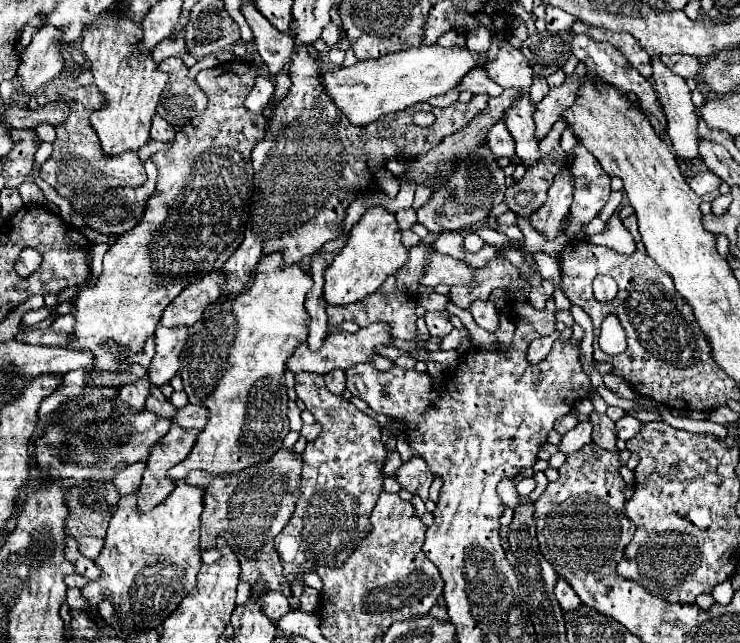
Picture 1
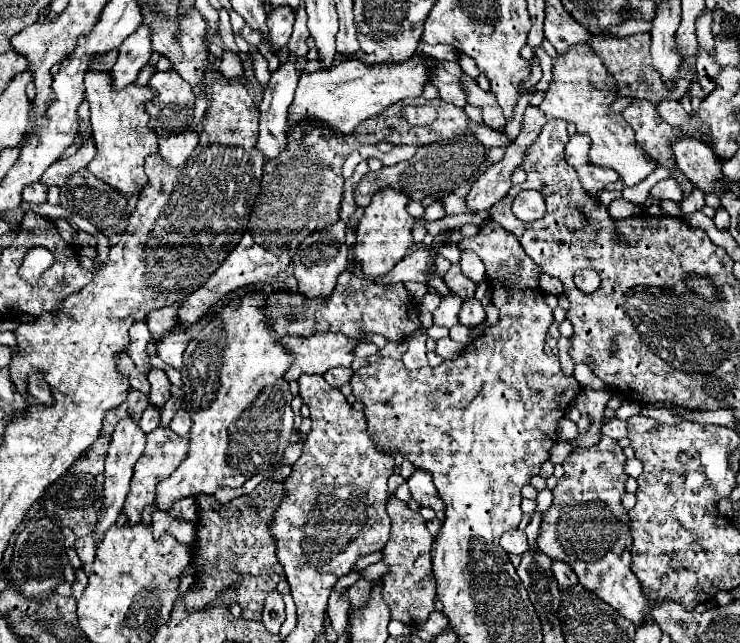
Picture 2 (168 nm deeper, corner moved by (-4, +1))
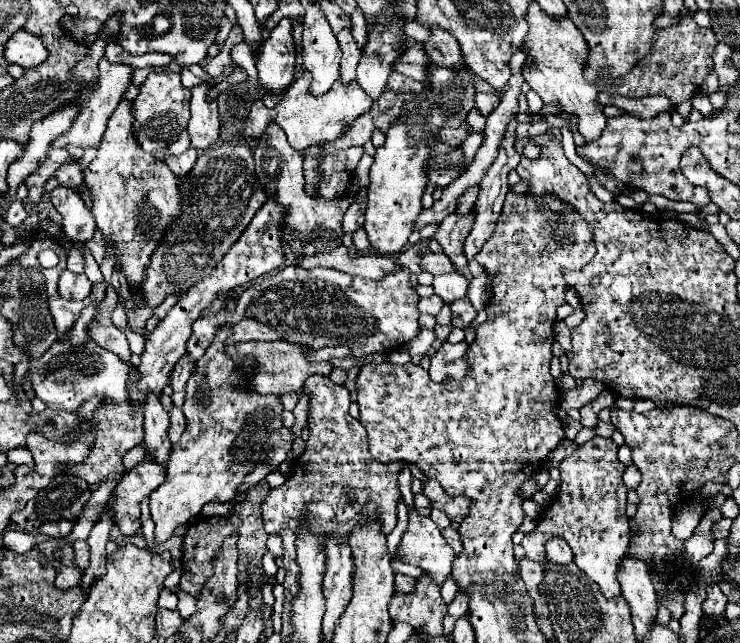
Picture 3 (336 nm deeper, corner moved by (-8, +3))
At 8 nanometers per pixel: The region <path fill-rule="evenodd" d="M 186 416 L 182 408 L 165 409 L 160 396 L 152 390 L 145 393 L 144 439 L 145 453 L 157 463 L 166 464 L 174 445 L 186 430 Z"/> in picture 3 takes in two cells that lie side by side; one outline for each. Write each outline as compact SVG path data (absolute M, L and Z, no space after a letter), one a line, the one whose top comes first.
M152 390L145 393L144 439L145 453L157 463L166 464L173 449L168 434L171 424L169 410L165 409L160 396Z
M172 406L169 409L169 415L171 417L171 424L169 429L168 438L172 442L172 446L177 445L180 442L180 438L186 430L186 416L182 412L182 408Z

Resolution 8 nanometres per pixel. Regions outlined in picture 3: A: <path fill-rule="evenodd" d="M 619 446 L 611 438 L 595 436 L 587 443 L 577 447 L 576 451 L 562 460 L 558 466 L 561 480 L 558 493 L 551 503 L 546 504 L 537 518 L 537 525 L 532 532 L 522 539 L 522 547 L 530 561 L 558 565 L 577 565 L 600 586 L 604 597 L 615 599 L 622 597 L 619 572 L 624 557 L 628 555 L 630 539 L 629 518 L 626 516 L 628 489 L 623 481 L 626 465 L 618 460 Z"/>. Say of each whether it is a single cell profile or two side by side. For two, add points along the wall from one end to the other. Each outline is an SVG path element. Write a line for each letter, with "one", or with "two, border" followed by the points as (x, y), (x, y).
A: two, border (545, 561), (544, 545), (551, 538), (560, 537), (573, 552), (573, 563)

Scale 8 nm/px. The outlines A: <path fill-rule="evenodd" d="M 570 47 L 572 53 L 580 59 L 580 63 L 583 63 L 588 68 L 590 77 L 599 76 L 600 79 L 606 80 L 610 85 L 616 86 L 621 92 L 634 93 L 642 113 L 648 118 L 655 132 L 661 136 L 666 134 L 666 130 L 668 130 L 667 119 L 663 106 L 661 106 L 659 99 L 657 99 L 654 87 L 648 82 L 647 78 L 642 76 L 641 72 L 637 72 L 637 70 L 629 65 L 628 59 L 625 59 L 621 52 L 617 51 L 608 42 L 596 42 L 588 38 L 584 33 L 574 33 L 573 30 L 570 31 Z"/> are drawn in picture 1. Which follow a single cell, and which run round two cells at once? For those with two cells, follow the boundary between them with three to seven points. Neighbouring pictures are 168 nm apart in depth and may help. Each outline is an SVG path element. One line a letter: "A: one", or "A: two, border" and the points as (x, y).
A: one

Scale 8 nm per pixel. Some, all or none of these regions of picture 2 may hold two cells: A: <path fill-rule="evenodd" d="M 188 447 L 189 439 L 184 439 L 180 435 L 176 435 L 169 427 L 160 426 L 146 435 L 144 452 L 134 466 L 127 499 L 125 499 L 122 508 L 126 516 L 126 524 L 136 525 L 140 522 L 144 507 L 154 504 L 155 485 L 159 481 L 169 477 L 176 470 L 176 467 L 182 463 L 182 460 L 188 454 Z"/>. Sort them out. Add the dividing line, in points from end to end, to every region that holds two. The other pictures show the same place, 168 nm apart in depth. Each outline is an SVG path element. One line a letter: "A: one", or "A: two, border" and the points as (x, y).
A: one

